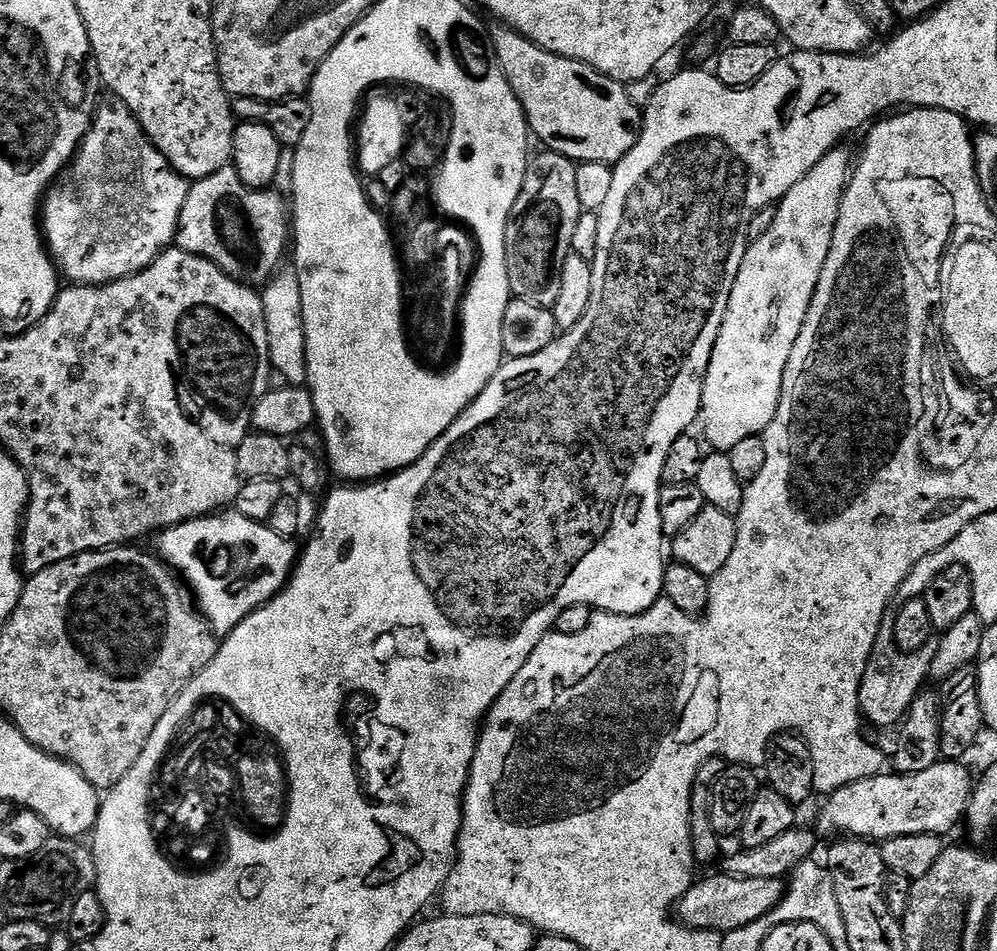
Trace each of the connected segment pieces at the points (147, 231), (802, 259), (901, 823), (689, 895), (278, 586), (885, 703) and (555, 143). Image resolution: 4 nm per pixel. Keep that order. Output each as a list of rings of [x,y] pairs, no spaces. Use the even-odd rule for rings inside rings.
[[[107,99],[95,105],[92,127],[66,169],[66,176],[72,180],[53,183],[42,201],[44,243],[63,279],[76,286],[109,284],[149,268],[175,241],[178,218],[182,206],[186,206],[190,187],[189,181],[172,169],[170,162],[166,162],[164,155],[144,135],[130,109],[121,100]]]
[[[843,147],[831,148],[822,162],[810,170],[810,174],[790,186],[780,203],[775,205],[776,213],[770,230],[766,230],[762,238],[751,241],[748,253],[744,255],[708,363],[708,373],[704,376],[704,393],[700,403],[699,419],[702,424],[704,420],[703,439],[709,445],[712,443],[711,447],[717,452],[728,453],[731,448],[738,446],[738,442],[742,442],[742,438],[761,435],[764,428],[770,426],[778,410],[786,362],[790,362],[790,350],[794,350],[794,342],[798,342],[798,334],[802,334],[802,326],[806,322],[822,266],[826,266],[842,198],[854,167],[853,153],[851,156]]]
[[[944,760],[941,763],[930,766],[930,770],[922,770],[918,774],[906,774],[901,776],[899,774],[891,774],[892,776],[887,776],[887,774],[881,774],[879,776],[871,776],[865,780],[859,780],[858,782],[850,782],[850,786],[842,786],[837,792],[831,793],[827,797],[828,800],[824,804],[824,809],[820,812],[820,828],[824,832],[844,832],[845,837],[855,838],[858,840],[866,840],[869,842],[883,842],[889,840],[890,838],[898,838],[899,836],[905,836],[906,834],[934,834],[935,836],[943,837],[944,832],[948,832],[956,823],[963,821],[965,819],[966,813],[968,811],[968,800],[972,796],[972,789],[974,787],[974,776],[968,773],[967,763],[957,762],[955,760]]]
[[[708,876],[705,880],[697,879],[678,905],[679,923],[688,928],[701,928],[707,932],[725,933],[750,926],[774,910],[786,895],[784,880],[774,878],[738,878],[737,876]]]
[[[221,510],[211,516],[188,520],[177,528],[168,528],[159,533],[158,540],[160,559],[173,573],[182,577],[194,597],[197,609],[220,638],[235,630],[250,613],[274,599],[286,587],[298,559],[298,548],[292,545],[295,543],[289,537],[278,534],[267,523],[246,518],[235,510]]]
[[[884,619],[882,626],[878,630],[878,638],[874,642],[874,650],[868,659],[866,666],[866,674],[860,683],[860,711],[863,719],[868,720],[872,724],[877,724],[880,728],[888,728],[899,725],[903,720],[908,708],[914,702],[914,698],[925,687],[924,680],[929,679],[928,665],[930,663],[929,657],[924,652],[902,652],[897,648],[894,638],[892,637],[892,621],[891,619]]]
[[[496,26],[492,32],[490,52],[522,106],[531,135],[535,139],[537,136],[547,151],[557,152],[567,160],[581,164],[602,162],[615,166],[622,158],[626,158],[626,154],[630,154],[630,150],[634,150],[640,137],[642,112],[636,102],[627,97],[627,90],[621,81],[596,72],[589,64],[547,52],[511,26]]]

